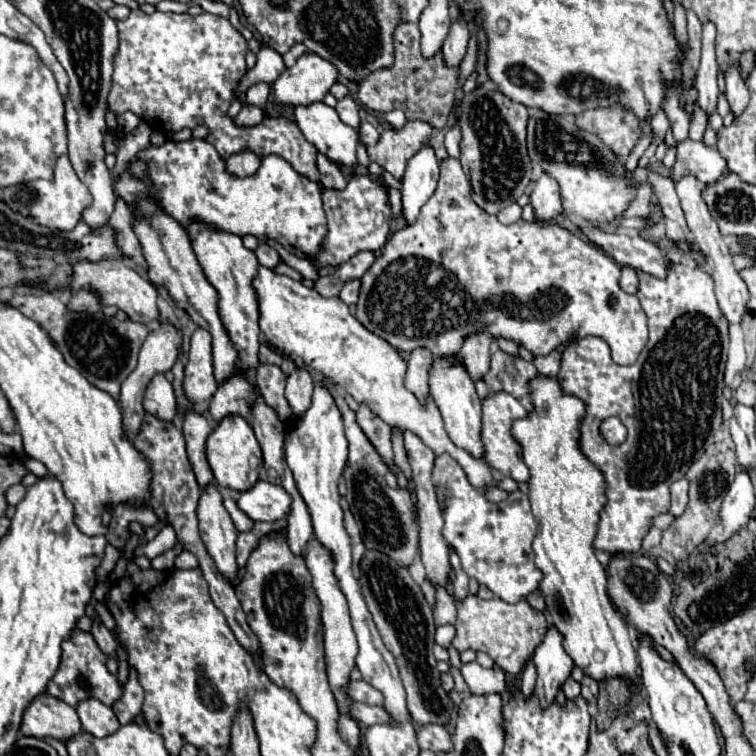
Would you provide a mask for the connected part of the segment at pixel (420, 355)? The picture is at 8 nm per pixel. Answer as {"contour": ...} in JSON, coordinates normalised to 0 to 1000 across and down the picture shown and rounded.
{"contour":[[[549,460],[538,476],[536,511],[554,526],[557,534],[565,534],[570,521],[567,516],[567,487],[573,481],[573,468],[565,460]]]}

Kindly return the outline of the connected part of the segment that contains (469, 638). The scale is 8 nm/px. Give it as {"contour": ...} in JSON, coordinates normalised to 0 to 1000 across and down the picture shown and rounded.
{"contour":[[[620,786],[612,794],[604,794],[604,839],[597,849],[597,854],[604,862],[612,860],[639,860],[644,862],[655,878],[663,881],[671,892],[687,892],[697,873],[705,868],[708,857],[713,854],[718,844],[718,833],[724,833],[721,812],[705,807],[697,794],[687,794],[684,799],[671,799],[660,791],[652,794],[636,794],[626,786]]]}

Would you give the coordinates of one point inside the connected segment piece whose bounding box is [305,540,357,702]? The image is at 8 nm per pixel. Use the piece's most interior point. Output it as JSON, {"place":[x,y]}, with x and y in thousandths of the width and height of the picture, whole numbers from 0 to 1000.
{"place":[450,853]}

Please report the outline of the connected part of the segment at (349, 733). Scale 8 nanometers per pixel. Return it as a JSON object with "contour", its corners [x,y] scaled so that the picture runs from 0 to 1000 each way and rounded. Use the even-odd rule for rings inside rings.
{"contour":[[[454,944],[448,947],[448,968],[454,971],[454,976],[459,976],[459,981],[464,987],[470,987],[470,992],[475,992],[475,960],[472,955],[464,955],[464,950],[454,950]]]}

